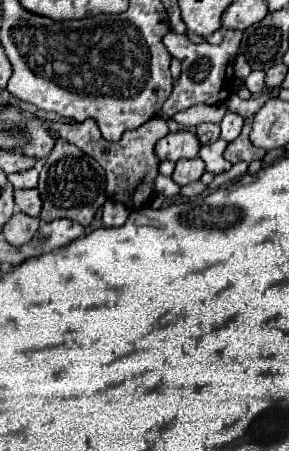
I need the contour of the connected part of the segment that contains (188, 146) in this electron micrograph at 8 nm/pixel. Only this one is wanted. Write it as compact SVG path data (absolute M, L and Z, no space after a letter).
M177 132L177 134L167 134L159 144L157 144L157 156L159 160L171 160L177 162L181 158L195 158L201 150L201 142L197 134L193 132Z

